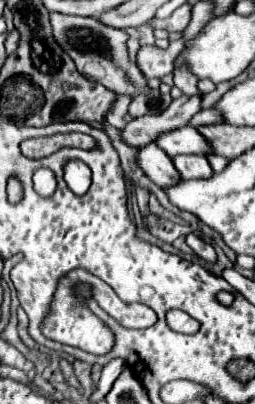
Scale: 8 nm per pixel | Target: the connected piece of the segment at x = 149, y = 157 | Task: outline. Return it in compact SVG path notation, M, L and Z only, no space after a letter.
M148 144L138 152L138 164L146 172L146 176L156 182L160 188L170 188L182 182L178 170L174 168L170 156L162 152L156 144Z

